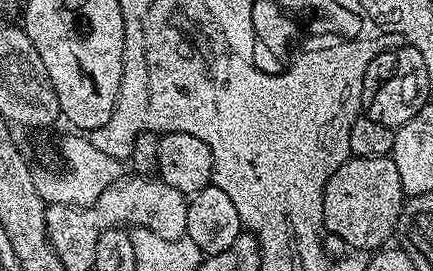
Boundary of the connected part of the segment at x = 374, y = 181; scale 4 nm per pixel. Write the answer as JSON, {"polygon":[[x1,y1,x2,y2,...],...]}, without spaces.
{"polygon":[[386,156,384,158,354,158,349,157,336,172,334,172,327,180,327,188,323,192,323,220,325,221,325,229,331,235,334,234,337,238,342,238,343,241,357,252,376,252,386,245,388,238,394,237,397,221,401,215,401,207,405,205,407,195,403,192,403,184,399,184,399,168,395,168,392,157]]}

